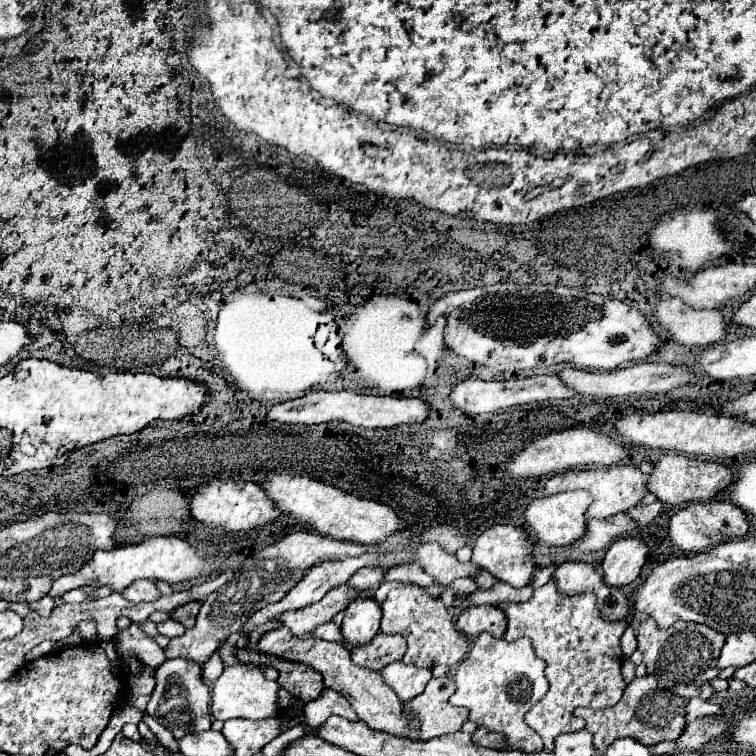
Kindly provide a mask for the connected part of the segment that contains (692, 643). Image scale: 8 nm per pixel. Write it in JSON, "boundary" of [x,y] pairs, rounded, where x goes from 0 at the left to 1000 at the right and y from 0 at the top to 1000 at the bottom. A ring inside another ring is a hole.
{"boundary":[[[864,817],[848,823],[843,836],[845,860],[851,862],[851,878],[856,881],[856,892],[864,892],[877,913],[885,913],[906,926],[925,921],[925,907],[943,899],[951,886],[946,884],[954,854],[959,852],[959,841],[933,825],[898,820],[888,831],[874,833]]]}

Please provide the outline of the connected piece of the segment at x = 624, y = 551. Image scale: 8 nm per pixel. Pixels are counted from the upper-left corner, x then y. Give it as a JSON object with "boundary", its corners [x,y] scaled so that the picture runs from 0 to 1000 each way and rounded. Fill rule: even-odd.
{"boundary":[[[813,714],[800,730],[798,765],[806,775],[829,775],[853,749],[858,725],[853,714]]]}

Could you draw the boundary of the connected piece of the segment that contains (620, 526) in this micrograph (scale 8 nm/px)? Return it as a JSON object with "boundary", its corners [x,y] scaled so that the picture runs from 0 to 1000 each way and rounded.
{"boundary":[[[813,680],[808,685],[800,685],[800,688],[790,688],[790,685],[782,685],[776,688],[776,704],[769,714],[758,717],[755,722],[758,725],[766,725],[766,728],[795,728],[800,725],[803,720],[808,720],[816,709],[824,709],[829,704],[835,704],[843,693],[837,688],[832,688],[827,680]]]}

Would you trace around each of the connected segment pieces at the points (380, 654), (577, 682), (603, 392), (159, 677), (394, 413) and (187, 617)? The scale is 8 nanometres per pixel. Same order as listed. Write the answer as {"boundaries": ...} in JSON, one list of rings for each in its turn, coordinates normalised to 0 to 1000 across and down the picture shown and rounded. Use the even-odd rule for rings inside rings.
{"boundaries":[[[[501,836],[488,852],[483,852],[483,857],[464,860],[464,873],[472,881],[488,884],[488,886],[507,886],[512,878],[530,873],[536,865],[536,857],[538,852],[533,841],[528,839],[509,841]]],[[[729,762],[721,775],[705,780],[697,796],[663,796],[657,804],[668,810],[673,823],[668,847],[679,849],[689,841],[702,844],[708,865],[724,878],[721,894],[726,899],[726,915],[694,944],[694,955],[718,976],[721,995],[731,992],[731,979],[739,971],[771,963],[771,955],[758,947],[758,937],[806,937],[821,926],[829,905],[821,894],[824,862],[819,844],[829,823],[798,820],[784,786],[745,788]]],[[[848,479],[829,487],[816,487],[808,492],[774,492],[763,487],[747,487],[737,495],[742,505],[766,519],[766,521],[784,521],[784,524],[835,524],[835,521],[872,521],[903,511],[909,505],[919,505],[919,497],[911,492],[909,484],[890,484],[890,481],[861,481]]],[[[218,873],[205,886],[205,910],[200,915],[194,944],[208,950],[210,958],[224,963],[231,976],[239,976],[239,971],[247,971],[250,966],[276,966],[279,963],[279,944],[276,944],[276,910],[266,899],[266,881],[255,876],[237,873]]],[[[411,519],[401,526],[380,529],[366,537],[361,537],[353,545],[356,556],[366,558],[382,558],[382,561],[422,561],[422,558],[438,558],[438,556],[456,556],[470,563],[483,566],[515,566],[525,561],[541,561],[541,558],[560,558],[565,553],[567,537],[560,529],[549,526],[525,526],[525,524],[493,524],[493,521],[470,521],[470,519]]],[[[250,796],[250,799],[239,802],[237,807],[231,807],[231,810],[226,812],[226,817],[234,820],[234,823],[239,823],[245,831],[253,831],[253,828],[258,825],[265,804],[266,796]]]]}

